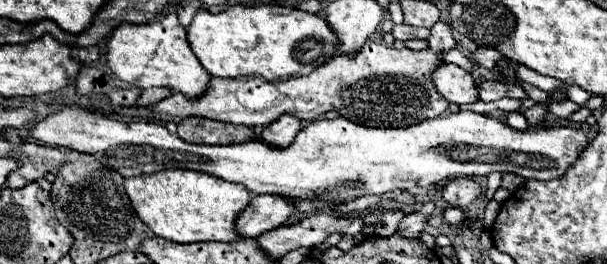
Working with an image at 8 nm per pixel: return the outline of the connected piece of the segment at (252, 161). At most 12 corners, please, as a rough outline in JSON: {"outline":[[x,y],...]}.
{"outline":[[68,105],[30,135],[124,177],[194,169],[314,209],[510,171],[558,177],[590,137],[472,111],[290,147],[196,145]]}

